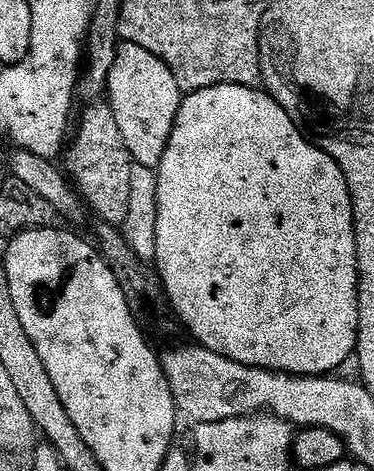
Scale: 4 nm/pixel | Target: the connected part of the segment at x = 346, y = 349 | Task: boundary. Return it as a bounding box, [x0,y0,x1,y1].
[153,85,357,377]

